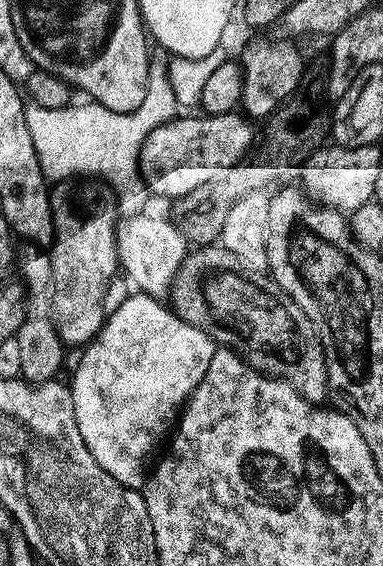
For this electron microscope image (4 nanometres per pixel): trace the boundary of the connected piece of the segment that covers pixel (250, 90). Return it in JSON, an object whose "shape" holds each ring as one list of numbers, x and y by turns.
{"shape":[[253,38,245,46,239,63,244,74,243,92,241,94,242,111,253,120,266,119,271,116,289,97,292,97,303,76,303,58,292,41,258,40]]}

